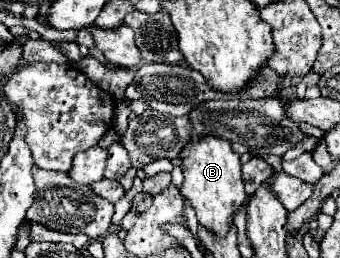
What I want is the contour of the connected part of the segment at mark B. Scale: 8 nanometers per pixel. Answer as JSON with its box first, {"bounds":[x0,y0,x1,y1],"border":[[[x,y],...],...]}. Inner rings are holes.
{"bounds":[178,137,246,233],"border":[[[202,137],[188,141],[178,155],[182,159],[184,185],[180,193],[192,203],[198,215],[198,223],[212,233],[228,233],[232,225],[232,213],[246,201],[244,183],[240,177],[240,155],[234,153],[232,143],[220,137]]]}

